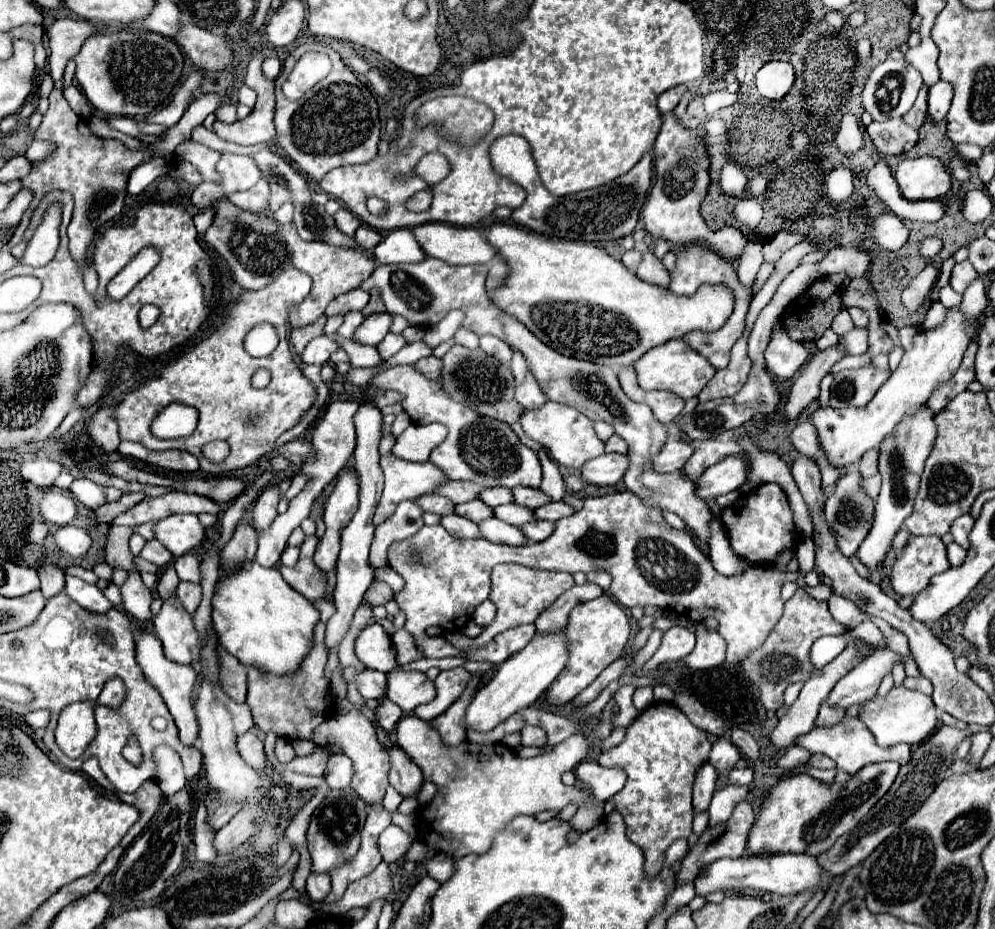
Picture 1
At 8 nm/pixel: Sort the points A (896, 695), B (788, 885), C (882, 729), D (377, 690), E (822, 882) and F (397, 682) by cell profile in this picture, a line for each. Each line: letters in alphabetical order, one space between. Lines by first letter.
A C
B E
D
F

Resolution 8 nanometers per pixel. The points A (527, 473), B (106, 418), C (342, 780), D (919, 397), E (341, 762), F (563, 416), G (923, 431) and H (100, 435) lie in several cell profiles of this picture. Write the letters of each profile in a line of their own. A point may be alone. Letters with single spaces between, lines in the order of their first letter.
A
B H
C E
D
F
G

